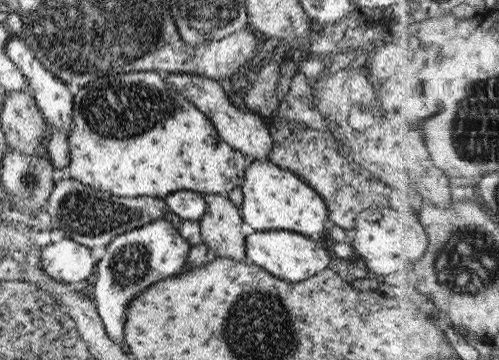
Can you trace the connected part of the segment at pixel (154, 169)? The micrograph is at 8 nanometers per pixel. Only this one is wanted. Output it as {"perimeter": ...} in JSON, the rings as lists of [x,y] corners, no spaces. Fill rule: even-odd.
{"perimeter":[[[152,71],[128,72],[100,77],[91,80],[84,87],[80,88],[76,96],[73,97],[71,125],[67,137],[70,158],[70,162],[68,162],[68,174],[71,179],[102,192],[107,192],[112,196],[126,198],[151,196],[158,199],[170,194],[170,192],[176,192],[176,190],[188,190],[202,194],[226,194],[235,186],[242,184],[242,177],[244,176],[244,170],[249,159],[234,147],[231,147],[226,141],[223,141],[217,130],[213,127],[213,124],[208,120],[208,117],[204,116],[202,112],[198,112],[199,109],[194,107],[188,99],[182,98],[176,92],[168,89],[163,79],[163,75]]]}

